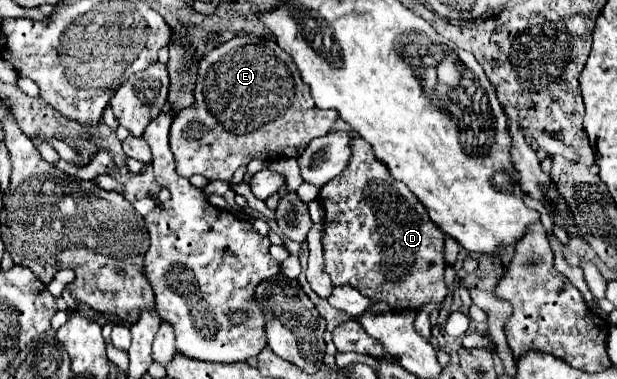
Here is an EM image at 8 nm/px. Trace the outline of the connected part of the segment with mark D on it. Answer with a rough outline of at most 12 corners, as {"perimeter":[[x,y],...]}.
{"perimeter":[[360,136],[320,190],[324,272],[442,304],[444,234]]}

